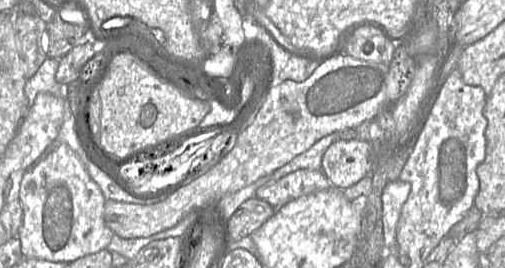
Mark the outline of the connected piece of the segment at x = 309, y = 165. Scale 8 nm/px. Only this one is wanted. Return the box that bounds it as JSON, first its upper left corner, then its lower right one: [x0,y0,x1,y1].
[271,128,359,179]

